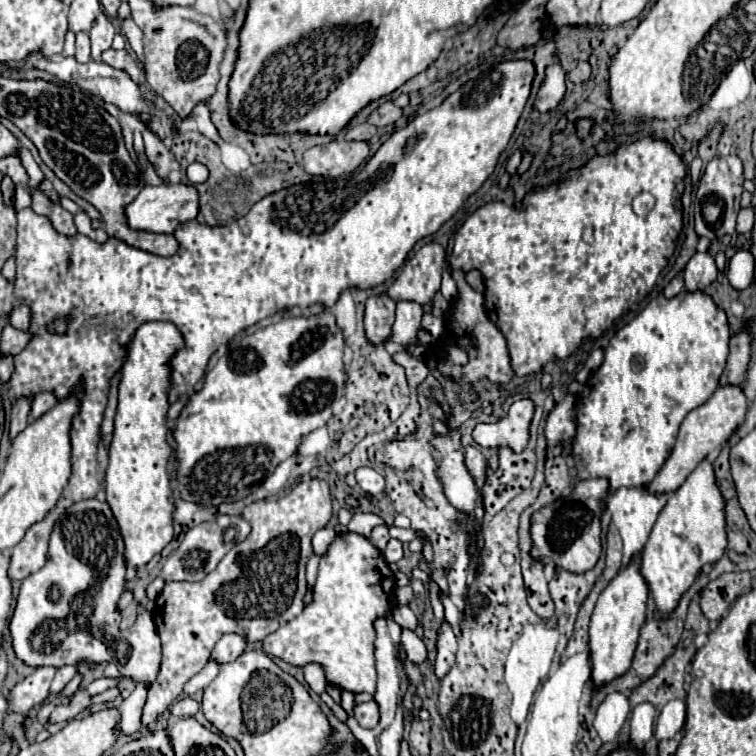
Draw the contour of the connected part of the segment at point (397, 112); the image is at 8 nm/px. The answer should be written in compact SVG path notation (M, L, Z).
M385 102L385 104L381 104L377 110L371 112L369 122L371 122L373 126L387 126L387 124L397 122L397 120L401 118L401 114L403 114L403 110L401 110L399 106L395 106L393 102Z

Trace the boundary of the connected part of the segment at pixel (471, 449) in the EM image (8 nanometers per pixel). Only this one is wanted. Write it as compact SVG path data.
M467 446L465 448L465 466L467 466L473 482L479 488L483 484L483 480L485 480L485 470L487 470L485 458L483 458L483 454L481 454L479 448L475 448L475 446Z

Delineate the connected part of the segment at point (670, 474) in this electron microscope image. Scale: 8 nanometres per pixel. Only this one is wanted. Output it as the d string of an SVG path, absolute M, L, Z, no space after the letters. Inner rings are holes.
M739 386L717 388L715 394L709 398L709 402L705 402L703 406L695 408L685 416L673 452L663 464L663 468L657 472L657 476L647 484L647 492L665 492L665 494L675 492L685 482L685 478L697 468L701 460L721 450L723 442L743 424L745 414L747 414L747 400Z

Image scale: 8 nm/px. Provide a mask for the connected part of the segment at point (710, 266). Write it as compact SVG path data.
M707 252L705 254L695 254L689 262L687 262L687 268L683 268L683 282L685 288L689 292L695 292L695 290L705 290L711 282L715 282L719 270L715 266L715 260L713 256L709 256Z

